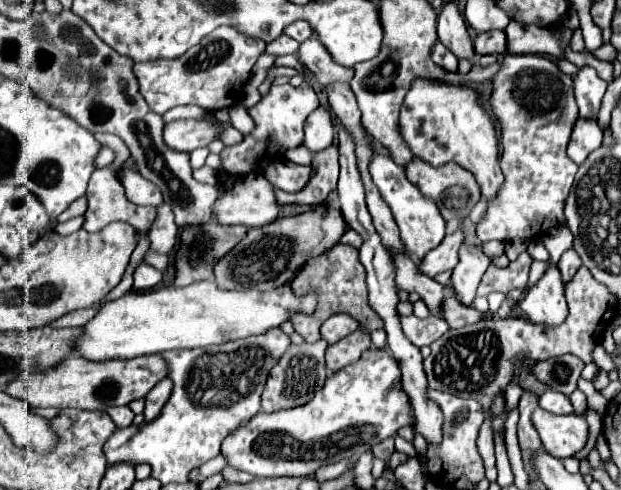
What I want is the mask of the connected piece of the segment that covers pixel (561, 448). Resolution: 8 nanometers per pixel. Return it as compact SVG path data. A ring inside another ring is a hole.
M541 407L533 415L535 429L539 431L543 449L557 459L573 457L587 445L589 425L583 415L555 415L547 413Z

